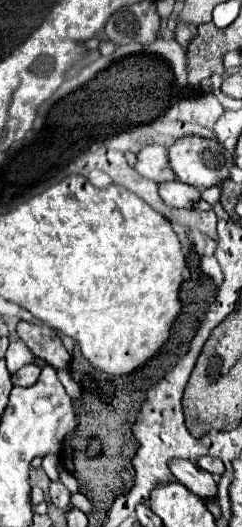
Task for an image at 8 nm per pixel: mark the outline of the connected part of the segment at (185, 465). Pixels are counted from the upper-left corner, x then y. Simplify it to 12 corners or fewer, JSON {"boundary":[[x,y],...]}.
{"boundary":[[172,460],[174,478],[202,500],[216,500],[212,474],[188,460]]}

